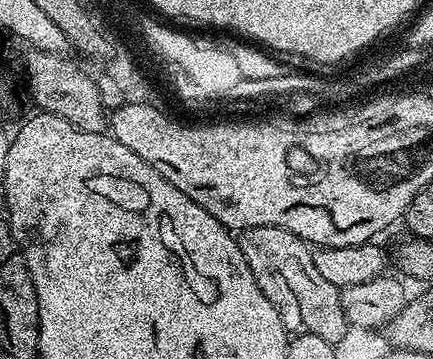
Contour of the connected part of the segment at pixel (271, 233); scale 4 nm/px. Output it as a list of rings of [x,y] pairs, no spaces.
[[[256,226],[240,231],[239,241],[263,296],[275,304],[290,335],[310,334],[332,343],[343,339],[347,323],[341,290],[315,269],[310,243],[278,226]]]

